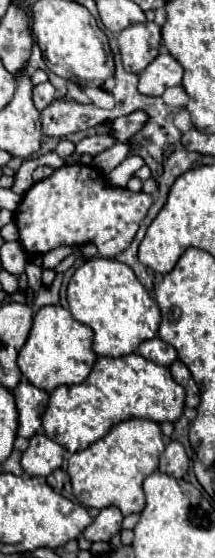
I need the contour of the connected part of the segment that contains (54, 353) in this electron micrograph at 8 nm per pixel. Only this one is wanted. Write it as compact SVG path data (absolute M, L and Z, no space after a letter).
M44 306L34 314L34 324L26 344L18 354L18 366L22 374L36 384L36 388L52 392L62 384L80 384L96 362L96 354L92 350L92 328L80 324L72 318L72 314L58 306Z

